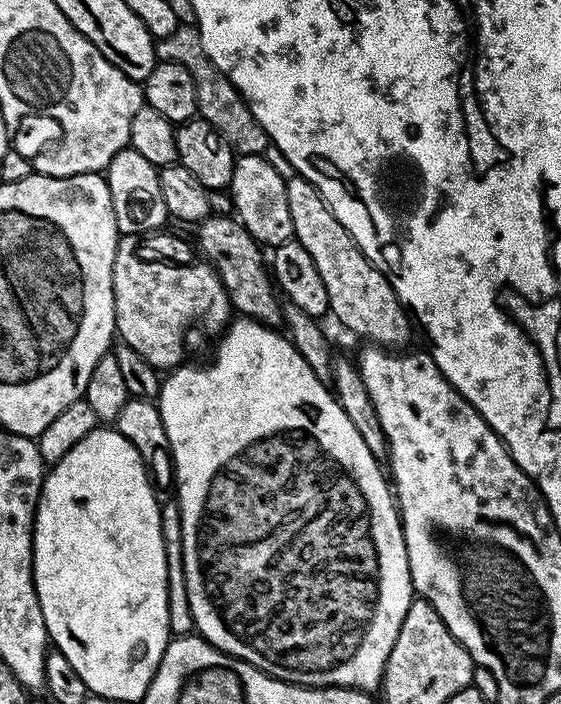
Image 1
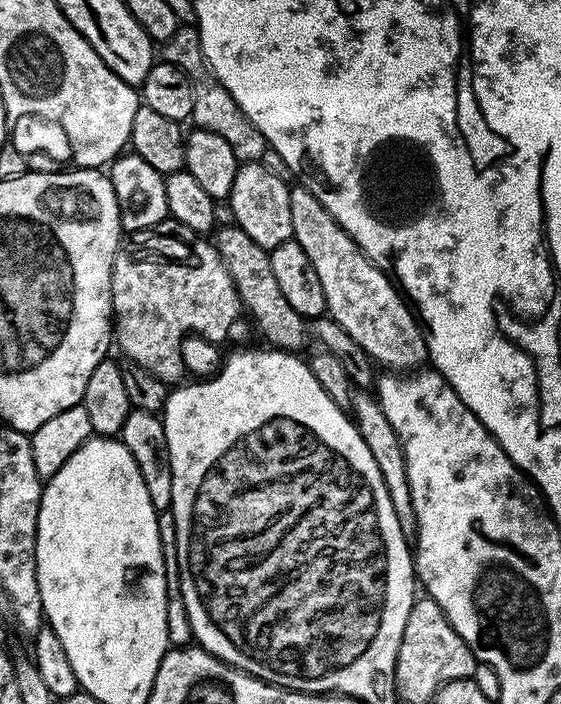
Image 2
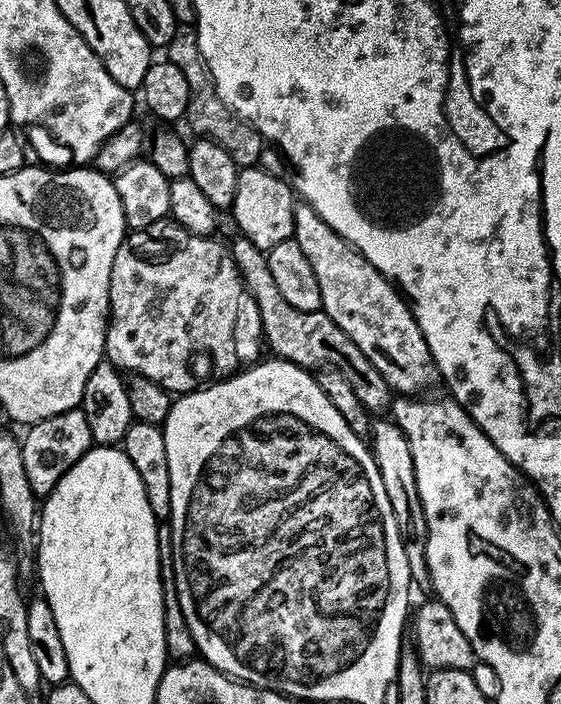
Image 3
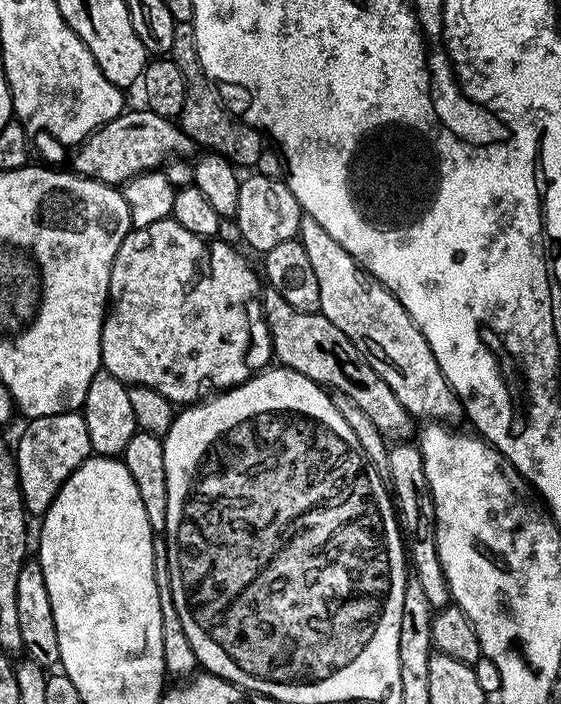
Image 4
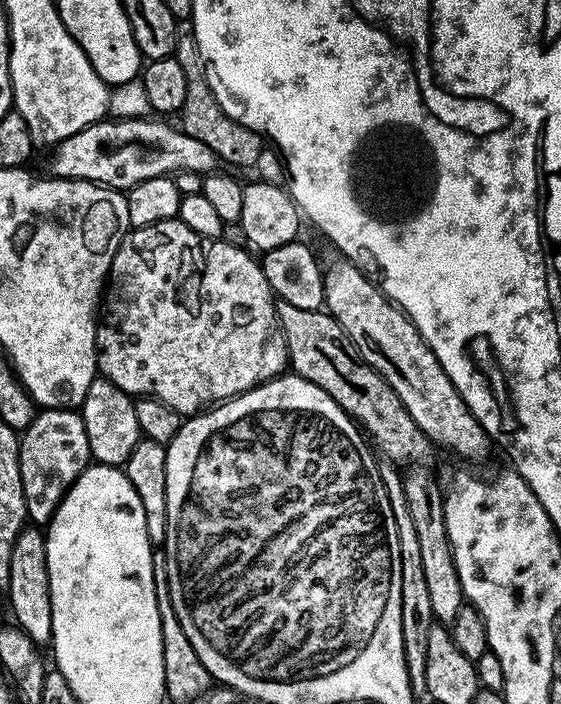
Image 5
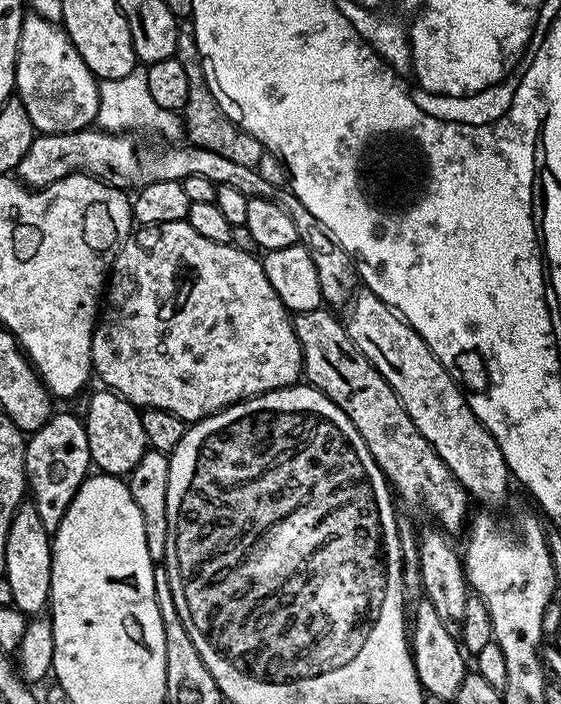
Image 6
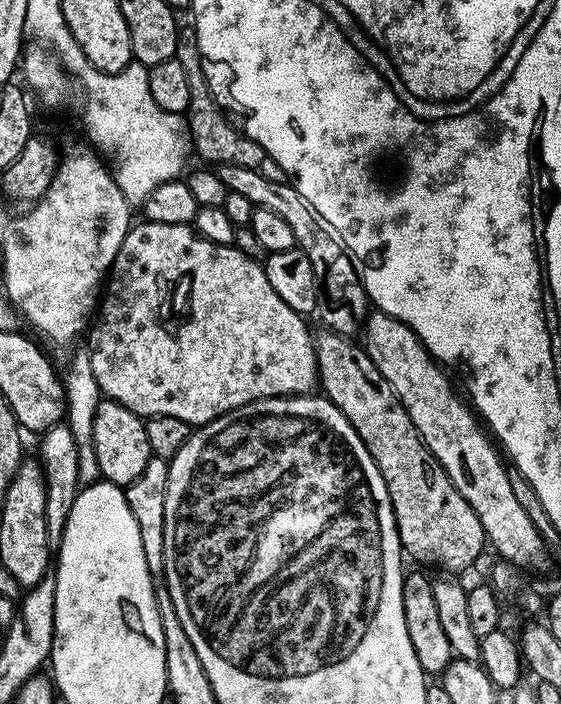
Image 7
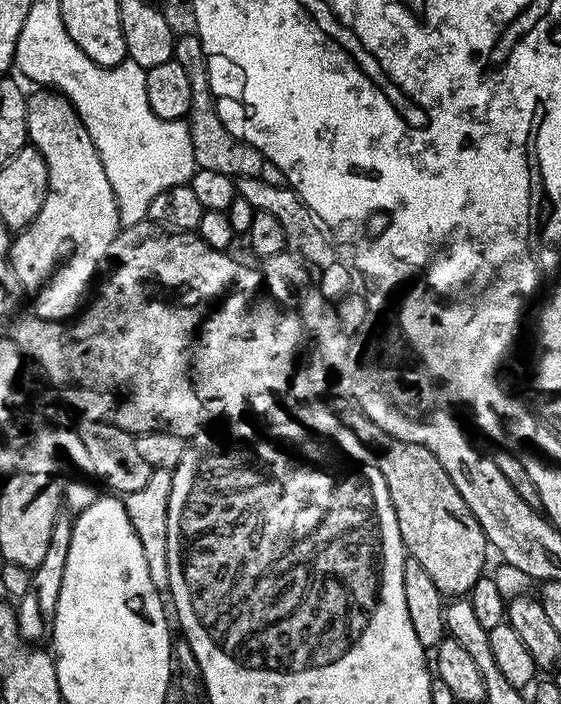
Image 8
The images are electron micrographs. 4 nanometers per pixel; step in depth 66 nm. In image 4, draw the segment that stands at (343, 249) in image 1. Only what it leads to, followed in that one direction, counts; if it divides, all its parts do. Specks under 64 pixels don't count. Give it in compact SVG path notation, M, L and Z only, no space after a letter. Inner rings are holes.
M301 215L298 239L302 250L310 257L310 266L318 278L318 298L320 312L378 370L382 382L394 390L394 398L402 402L402 406L414 418L428 416L432 422L456 422L464 416L464 407L460 404L456 392L446 382L446 374L442 374L442 366L438 366L438 358L434 358L434 350L430 350L430 342L422 338L422 330L406 314L402 302L386 290L386 286L371 276L366 269L360 267L351 254L342 250L326 230L322 230L314 218Z

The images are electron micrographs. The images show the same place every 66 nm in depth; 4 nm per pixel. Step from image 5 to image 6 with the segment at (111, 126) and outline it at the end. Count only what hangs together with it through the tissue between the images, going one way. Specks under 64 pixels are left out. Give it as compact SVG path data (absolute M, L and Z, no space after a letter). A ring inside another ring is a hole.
M96 126L83 128L81 132L36 134L30 142L30 150L22 154L22 162L18 162L14 172L20 183L32 190L45 188L76 173L94 176L103 184L121 190L145 188L150 182L163 180L183 182L191 176L201 176L217 186L221 184L230 186L249 198L257 196L271 200L274 197L286 210L286 214L294 218L294 226L300 235L299 243L304 245L310 258L314 258L323 303L333 309L340 307L343 309L353 299L358 288L358 273L352 257L306 210L306 206L298 202L298 198L290 190L276 193L275 186L260 173L259 167L241 166L238 162L230 162L230 158L222 158L222 154L210 154L210 150L191 146L179 148L181 145L176 142L147 144L138 137L139 135L131 132L106 132Z

